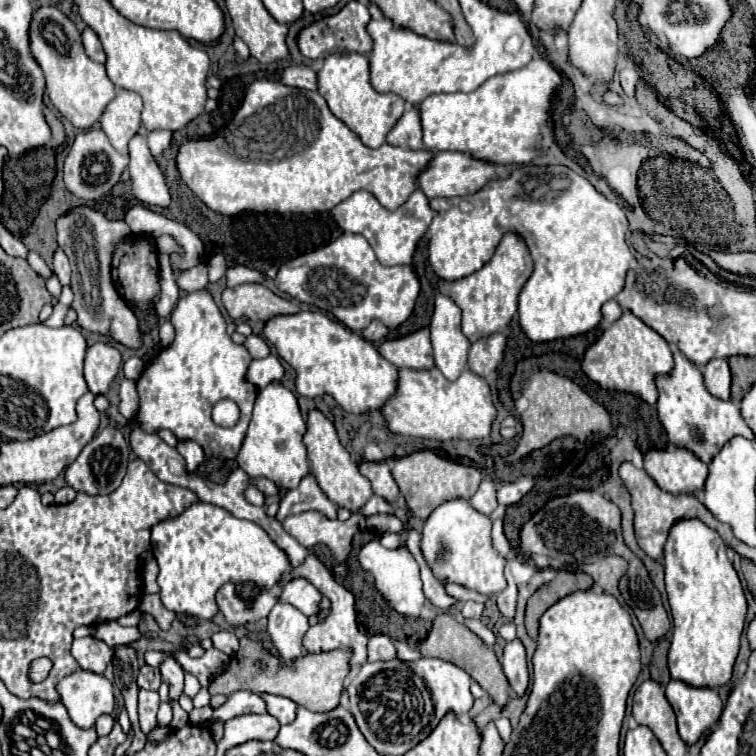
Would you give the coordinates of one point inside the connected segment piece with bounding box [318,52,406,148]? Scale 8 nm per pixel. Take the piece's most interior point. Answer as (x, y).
(344, 79)

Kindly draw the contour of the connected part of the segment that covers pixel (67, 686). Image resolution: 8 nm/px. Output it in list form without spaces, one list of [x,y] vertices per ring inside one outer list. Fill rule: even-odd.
[[[76,670],[62,678],[58,692],[70,720],[80,728],[92,728],[96,718],[100,714],[112,714],[116,704],[112,682],[90,670]]]

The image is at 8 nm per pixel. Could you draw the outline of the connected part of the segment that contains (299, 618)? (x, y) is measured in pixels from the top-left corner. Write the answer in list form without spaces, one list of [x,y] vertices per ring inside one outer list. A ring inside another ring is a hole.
[[[276,604],[268,616],[268,634],[278,658],[292,662],[302,656],[302,638],[308,630],[308,618],[290,604]]]

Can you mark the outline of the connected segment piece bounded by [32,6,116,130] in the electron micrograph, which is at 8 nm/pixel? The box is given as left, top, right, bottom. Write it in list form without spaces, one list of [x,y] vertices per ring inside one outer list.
[[[42,6],[34,12],[32,54],[44,70],[46,94],[60,114],[80,130],[88,130],[98,124],[106,106],[116,96],[116,86],[110,82],[104,64],[98,64],[86,56],[78,28],[56,6]]]

